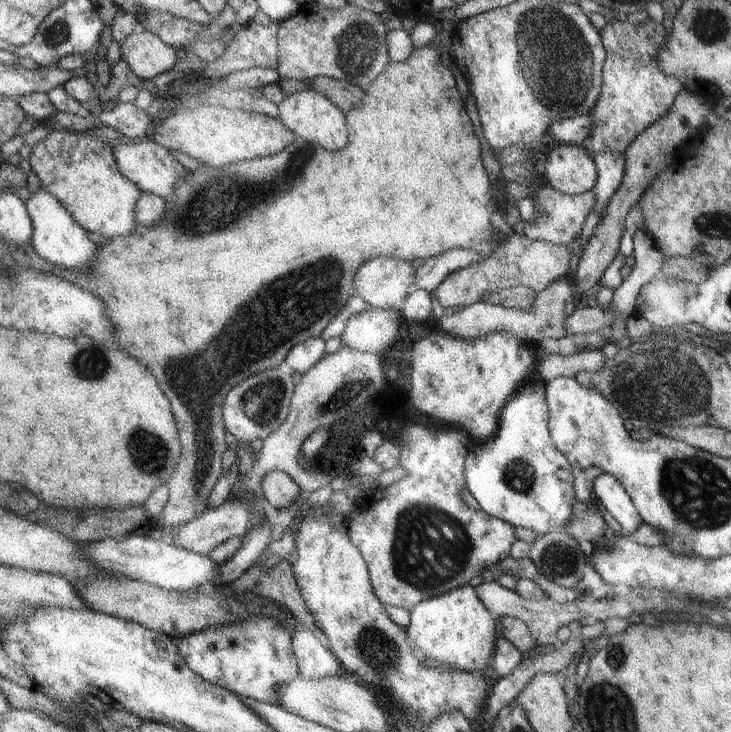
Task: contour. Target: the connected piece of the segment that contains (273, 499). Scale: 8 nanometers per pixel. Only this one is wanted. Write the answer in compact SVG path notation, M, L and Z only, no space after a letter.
M269 472L263 480L263 490L265 490L265 498L267 502L271 502L271 506L279 512L287 512L289 506L297 504L301 500L301 486L295 484L295 480L287 474L287 472Z

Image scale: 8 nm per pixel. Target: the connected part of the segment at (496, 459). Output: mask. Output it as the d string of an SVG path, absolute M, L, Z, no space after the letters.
M545 384L525 388L515 396L515 400L503 410L503 424L497 438L491 438L487 444L473 446L467 466L467 486L471 496L479 502L479 508L489 512L491 516L505 520L517 528L525 528L537 532L539 536L547 536L551 532L565 532L571 520L575 518L575 468L571 460L557 448L551 436L551 406L547 402Z

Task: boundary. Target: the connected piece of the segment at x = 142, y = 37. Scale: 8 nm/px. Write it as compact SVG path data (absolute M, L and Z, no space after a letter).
M147 28L135 30L121 42L121 60L141 80L151 80L169 72L177 62L177 52Z

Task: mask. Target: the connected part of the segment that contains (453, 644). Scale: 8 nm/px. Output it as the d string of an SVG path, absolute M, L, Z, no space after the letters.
M471 584L451 590L443 596L431 598L411 612L411 626L407 634L417 650L421 650L429 660L439 660L441 664L451 664L465 672L483 672L493 678L493 656L497 650L497 620L491 608L479 596L479 590Z

